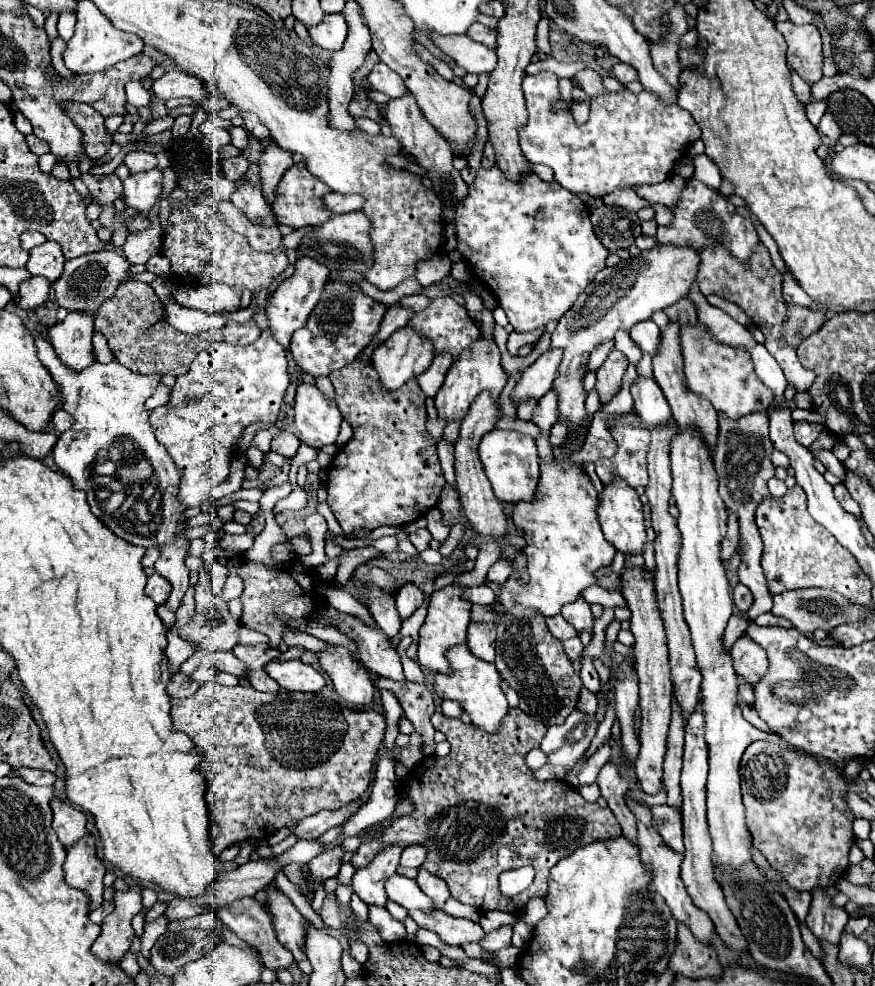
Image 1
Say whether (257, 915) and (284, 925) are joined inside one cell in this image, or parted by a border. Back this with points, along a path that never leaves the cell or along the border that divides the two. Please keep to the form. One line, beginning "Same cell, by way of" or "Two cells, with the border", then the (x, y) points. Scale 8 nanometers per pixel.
Two cells, with the border (266, 904), (266, 908), (273, 916), (278, 942), (284, 948), (287, 948), (288, 952), (292, 953), (294, 962)

